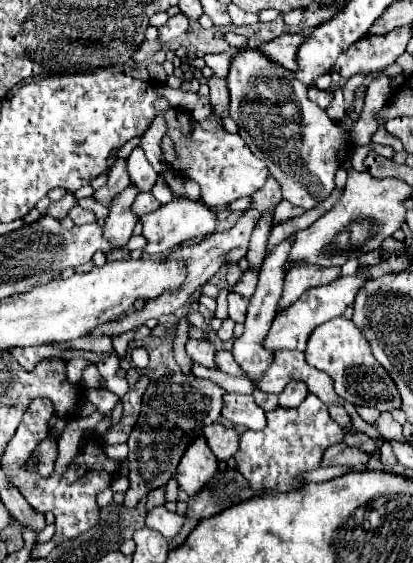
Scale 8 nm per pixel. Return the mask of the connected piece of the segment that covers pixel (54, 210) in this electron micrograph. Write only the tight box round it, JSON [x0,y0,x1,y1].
[47,193,77,221]

